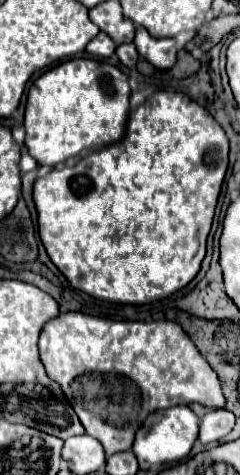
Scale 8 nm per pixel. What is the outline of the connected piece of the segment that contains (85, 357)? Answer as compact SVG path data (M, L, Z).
M68 311L56 315L44 325L38 349L48 377L62 387L86 433L102 443L106 455L128 451L132 447L136 429L152 411L190 403L224 407L218 375L200 355L182 327L174 321L117 321L80 311Z

